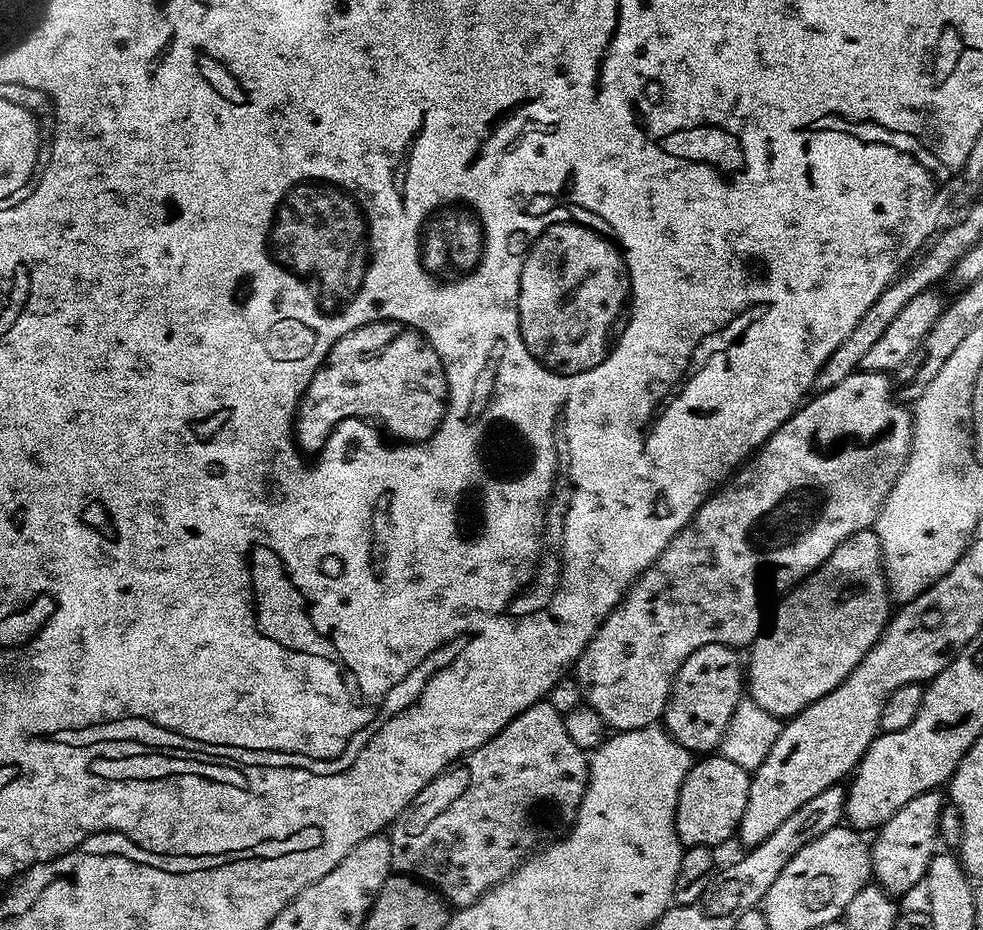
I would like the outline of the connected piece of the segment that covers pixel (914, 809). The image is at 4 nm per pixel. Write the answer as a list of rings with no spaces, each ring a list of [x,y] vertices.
[[[939,791],[923,792],[918,794],[918,798],[910,798],[898,814],[880,825],[875,833],[876,841],[871,841],[872,876],[875,883],[893,898],[900,898],[903,892],[910,891],[928,875],[932,857],[938,851],[939,814],[946,803],[945,797],[940,795]]]

